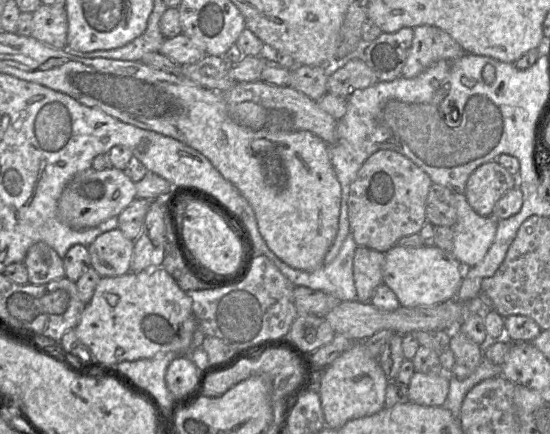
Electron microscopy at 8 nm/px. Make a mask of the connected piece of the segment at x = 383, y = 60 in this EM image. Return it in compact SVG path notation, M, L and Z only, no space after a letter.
M410 27L394 33L381 33L369 44L361 46L360 56L381 82L402 77L414 31Z

